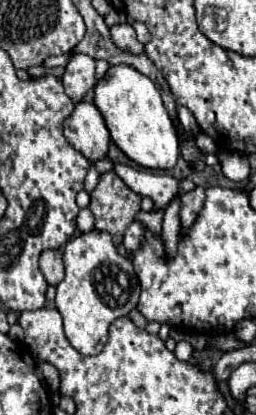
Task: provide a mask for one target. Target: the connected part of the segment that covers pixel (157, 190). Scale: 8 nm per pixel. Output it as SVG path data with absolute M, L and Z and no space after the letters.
M114 164L114 172L136 194L150 196L154 208L164 208L164 200L170 200L179 191L180 180L167 174L150 174L148 170L134 170L126 164Z

